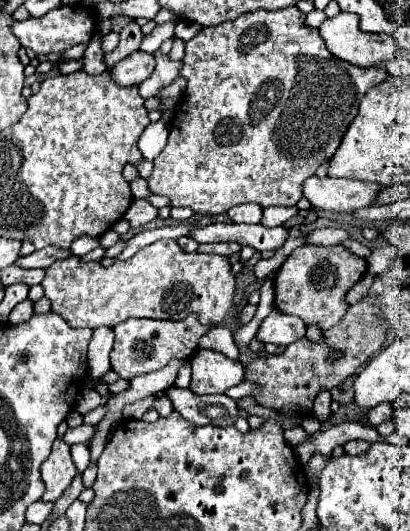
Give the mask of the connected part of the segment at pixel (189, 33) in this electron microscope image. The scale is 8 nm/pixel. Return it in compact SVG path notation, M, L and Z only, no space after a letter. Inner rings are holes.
M180 20L176 26L176 36L182 40L190 40L192 36L196 36L196 32L200 32L202 26L198 22L188 22L188 20Z

